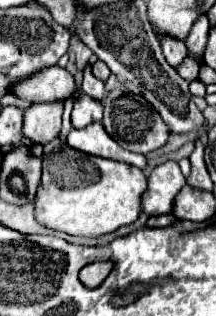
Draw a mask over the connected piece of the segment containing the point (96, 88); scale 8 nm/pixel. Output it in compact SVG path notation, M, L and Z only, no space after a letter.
M88 65L84 71L84 83L82 83L82 91L94 99L104 99L106 91L104 91L104 81L100 81L98 77L92 75L92 67Z

